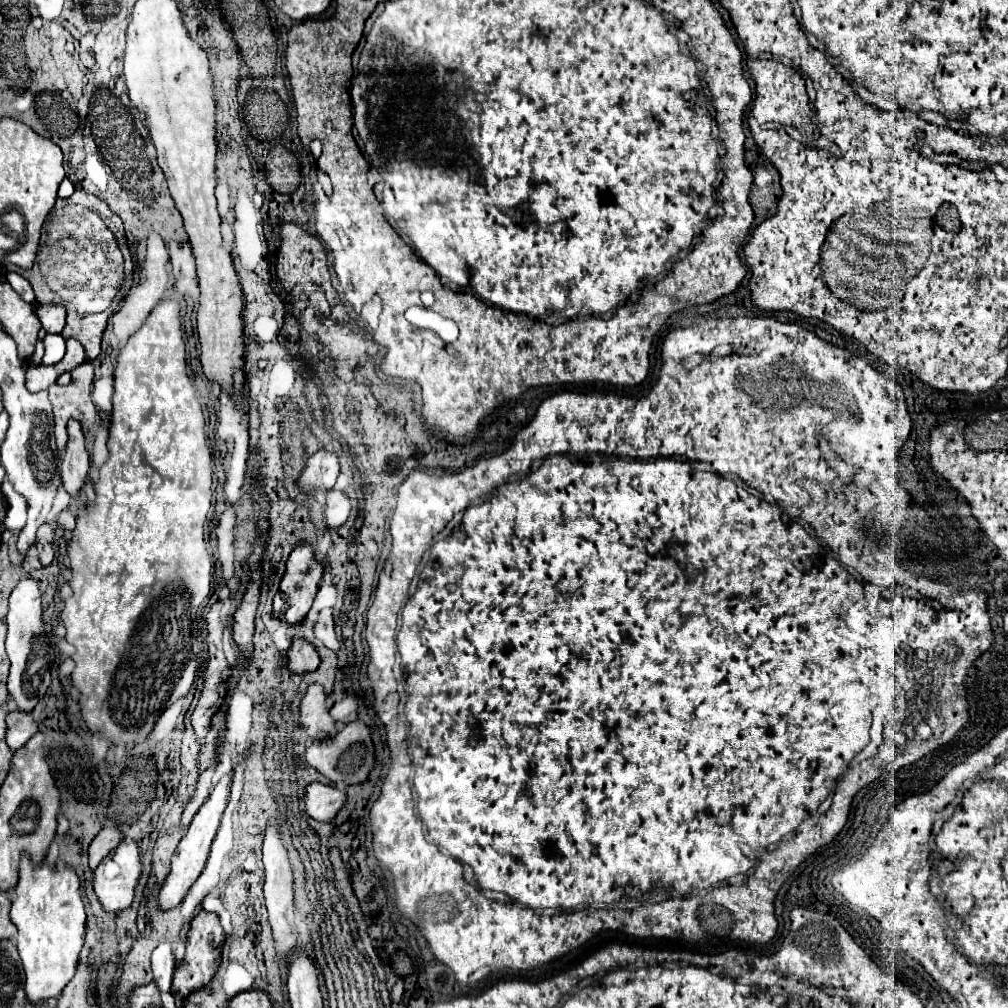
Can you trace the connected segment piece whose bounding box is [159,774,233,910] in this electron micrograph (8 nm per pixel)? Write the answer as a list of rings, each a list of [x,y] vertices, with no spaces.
[[[233,774],[223,776],[223,778],[215,784],[211,796],[209,796],[207,802],[199,808],[199,812],[195,814],[193,822],[189,824],[185,836],[181,838],[181,842],[179,842],[179,846],[177,846],[173,858],[171,858],[171,874],[167,876],[167,880],[165,880],[163,888],[161,888],[161,894],[159,894],[159,904],[161,904],[163,910],[169,910],[169,908],[177,906],[177,904],[185,898],[185,894],[187,894],[187,890],[193,886],[193,882],[199,878],[199,874],[203,872],[205,862],[207,862],[207,856],[209,856],[211,842],[213,842],[213,838],[215,838],[215,834],[217,834],[217,830],[219,830],[219,826],[221,826],[223,812],[225,812],[225,808],[227,808],[227,804],[229,804],[231,784],[233,784]]]

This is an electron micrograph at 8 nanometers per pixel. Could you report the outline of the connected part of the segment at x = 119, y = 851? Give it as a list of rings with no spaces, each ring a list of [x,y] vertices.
[[[131,838],[123,840],[101,860],[95,870],[95,894],[107,912],[121,912],[131,906],[141,872],[141,852]]]

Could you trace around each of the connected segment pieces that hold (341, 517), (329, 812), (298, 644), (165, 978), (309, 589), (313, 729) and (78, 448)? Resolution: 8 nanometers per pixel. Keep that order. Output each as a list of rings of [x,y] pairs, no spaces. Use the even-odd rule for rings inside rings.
[[[327,490],[327,506],[325,506],[325,522],[329,528],[341,526],[347,522],[351,512],[351,498],[343,490]]]
[[[313,782],[305,790],[305,810],[319,822],[333,822],[339,810],[347,804],[345,790]]]
[[[295,638],[293,640],[293,644],[291,644],[289,652],[287,652],[287,660],[289,660],[287,668],[291,672],[297,672],[297,674],[311,672],[321,662],[315,646],[309,640],[305,640],[305,638]]]
[[[161,942],[153,954],[151,954],[151,968],[155,982],[161,992],[171,990],[173,974],[175,974],[175,956],[173,956],[173,944],[171,942]]]
[[[299,542],[299,546],[293,548],[293,552],[287,560],[287,570],[285,570],[285,576],[283,576],[281,588],[279,588],[281,596],[279,598],[275,596],[275,600],[273,600],[273,616],[281,618],[285,622],[291,622],[291,624],[301,622],[313,606],[313,600],[317,596],[323,572],[325,572],[325,566],[323,566],[323,562],[319,562],[315,558],[313,546],[309,542]]]
[[[311,684],[301,702],[301,724],[309,738],[329,738],[339,732],[337,722],[329,714],[327,694],[321,684]]]
[[[71,420],[67,424],[67,432],[69,432],[69,444],[61,458],[61,478],[63,478],[63,488],[67,490],[67,494],[77,498],[79,490],[87,482],[89,454],[83,444],[85,436],[81,432],[81,424]]]

